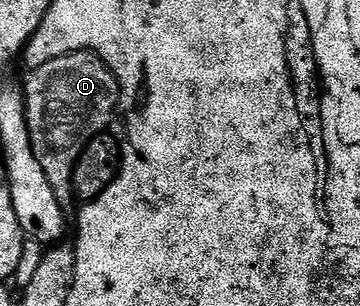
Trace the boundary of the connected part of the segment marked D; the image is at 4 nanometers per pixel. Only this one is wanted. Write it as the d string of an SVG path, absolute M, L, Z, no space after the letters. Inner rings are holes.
M71 52L59 56L54 58L54 62L46 62L46 66L31 69L27 75L28 81L23 81L22 87L30 146L58 202L68 210L74 204L74 166L88 140L109 131L118 112L120 84L106 62L92 52Z

